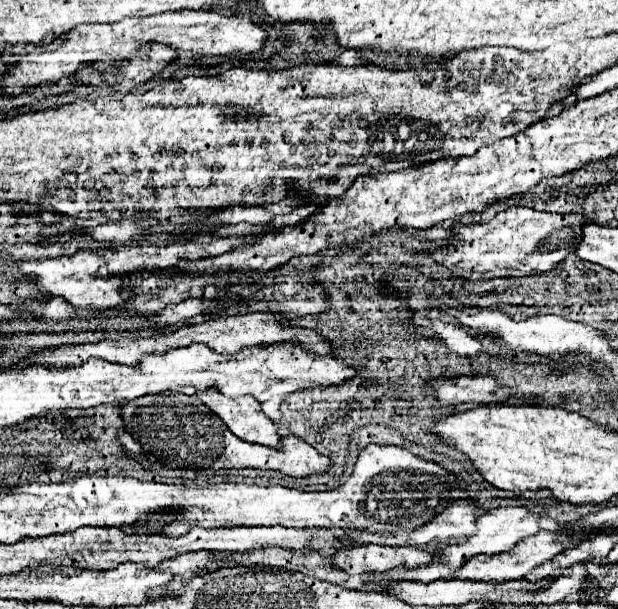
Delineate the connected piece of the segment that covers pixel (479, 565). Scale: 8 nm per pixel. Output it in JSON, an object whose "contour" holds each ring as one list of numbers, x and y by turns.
{"contour":[[541,530,537,536,531,536,529,540,523,540,521,544,517,544,517,548,511,548,509,552,501,552,501,554,493,554,493,556,481,554,481,556,469,558,461,568,457,568,453,572,451,578,487,582,487,584,501,584,501,582,509,582,509,580,521,580,525,574,535,570,539,564,549,562,559,552,561,552,561,546,553,542,553,532,551,530]]}

